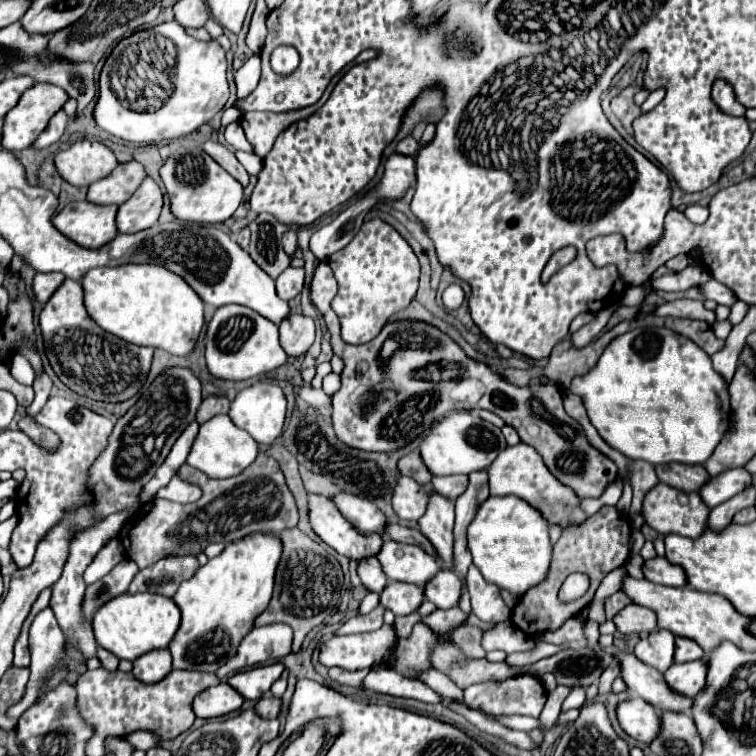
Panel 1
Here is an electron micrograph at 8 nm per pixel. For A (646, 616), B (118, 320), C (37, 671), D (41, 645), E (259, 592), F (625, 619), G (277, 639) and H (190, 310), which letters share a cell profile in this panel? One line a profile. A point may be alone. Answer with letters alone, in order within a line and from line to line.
A F
B H
C D
E
G

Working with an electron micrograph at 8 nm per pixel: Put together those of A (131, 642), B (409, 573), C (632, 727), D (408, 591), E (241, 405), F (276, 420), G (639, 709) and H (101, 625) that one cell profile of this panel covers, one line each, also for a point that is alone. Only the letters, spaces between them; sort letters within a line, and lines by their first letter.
A H
B
C G
D
E F

